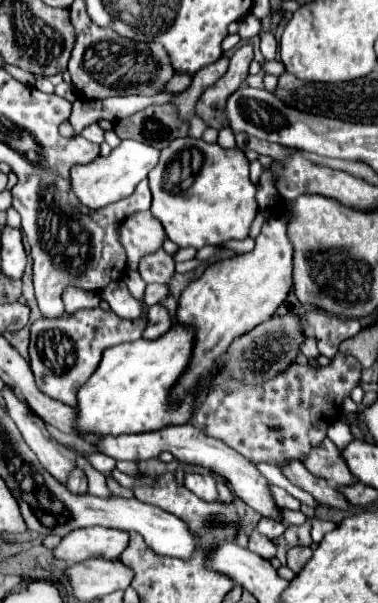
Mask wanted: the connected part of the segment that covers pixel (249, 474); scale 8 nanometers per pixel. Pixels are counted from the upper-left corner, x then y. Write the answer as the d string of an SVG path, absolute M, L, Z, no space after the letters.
M182 424L182 426L166 426L156 432L144 432L144 434L128 434L128 436L108 436L108 440L86 440L88 444L96 446L100 452L106 456L112 456L114 460L150 460L158 458L162 452L170 452L174 458L186 464L198 464L204 468L210 468L212 472L224 476L232 488L232 492L242 498L250 508L254 508L260 516L268 516L272 520L282 520L282 510L276 506L270 494L270 484L268 480L256 470L256 466L240 456L234 448L228 448L222 440L210 438L200 428L192 424Z

